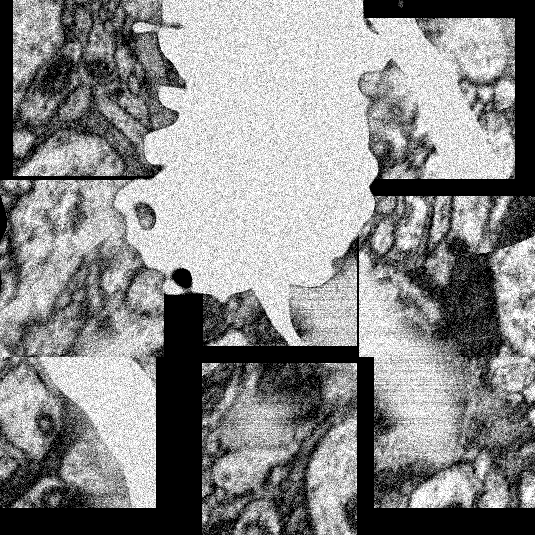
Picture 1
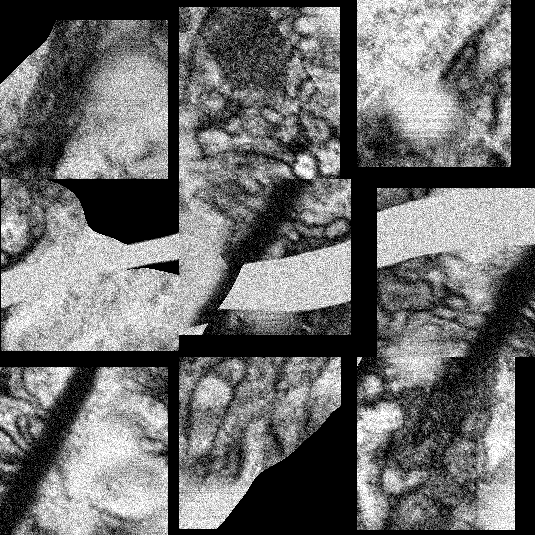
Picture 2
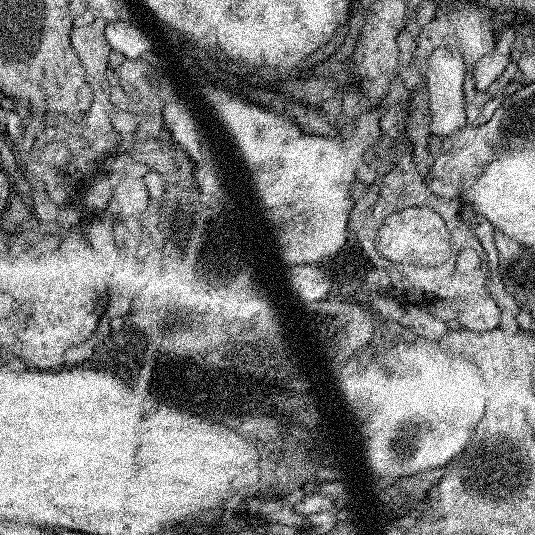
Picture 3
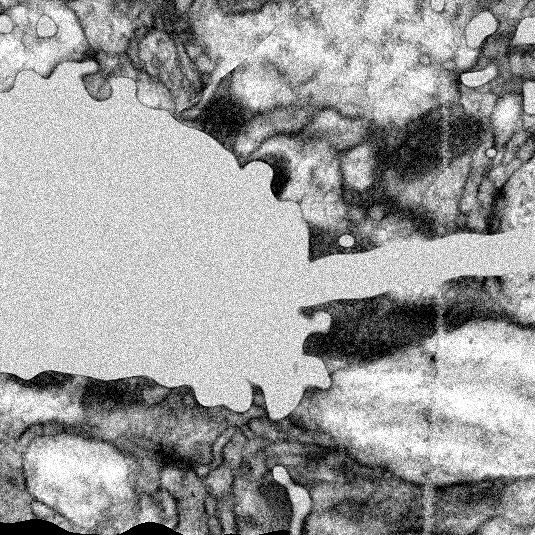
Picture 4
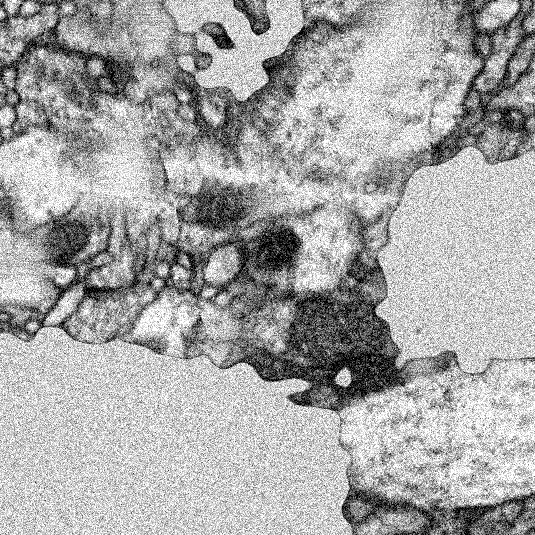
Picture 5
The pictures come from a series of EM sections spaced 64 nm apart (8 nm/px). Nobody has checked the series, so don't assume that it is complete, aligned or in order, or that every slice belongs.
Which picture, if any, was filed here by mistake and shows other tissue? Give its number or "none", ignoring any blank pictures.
1

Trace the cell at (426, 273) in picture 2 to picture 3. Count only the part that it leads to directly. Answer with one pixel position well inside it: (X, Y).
(364, 173)

